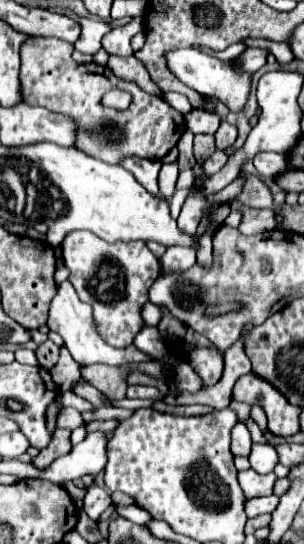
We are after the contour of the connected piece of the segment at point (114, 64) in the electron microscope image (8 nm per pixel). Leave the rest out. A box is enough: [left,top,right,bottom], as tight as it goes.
[108,56,162,94]

